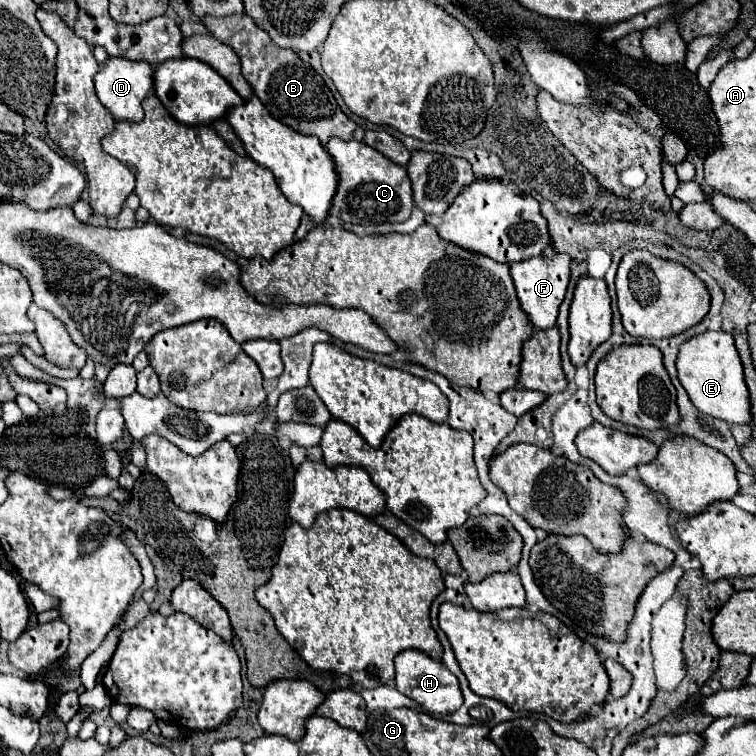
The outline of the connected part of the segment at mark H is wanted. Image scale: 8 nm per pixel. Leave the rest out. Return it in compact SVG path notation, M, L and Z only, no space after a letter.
M404 650L394 658L396 664L396 688L416 700L430 714L454 714L462 706L462 692L458 686L458 678L440 662L418 650Z

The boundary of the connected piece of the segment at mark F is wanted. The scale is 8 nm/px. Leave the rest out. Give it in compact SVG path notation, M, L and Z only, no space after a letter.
M556 254L554 258L528 258L522 262L514 262L510 264L510 276L514 280L514 288L516 288L516 296L520 302L520 308L526 312L530 324L534 328L546 330L552 328L556 324L556 316L558 316L558 308L564 300L566 288L568 288L568 280L570 280L570 258Z

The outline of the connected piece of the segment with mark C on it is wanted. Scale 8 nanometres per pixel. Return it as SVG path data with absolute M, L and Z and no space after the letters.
M330 138L326 150L338 174L338 186L332 198L328 218L338 216L346 224L362 224L362 226L384 222L396 224L410 218L414 198L408 170L404 166L388 160L380 152L372 152L372 148L364 146L360 140L344 142L338 138Z

